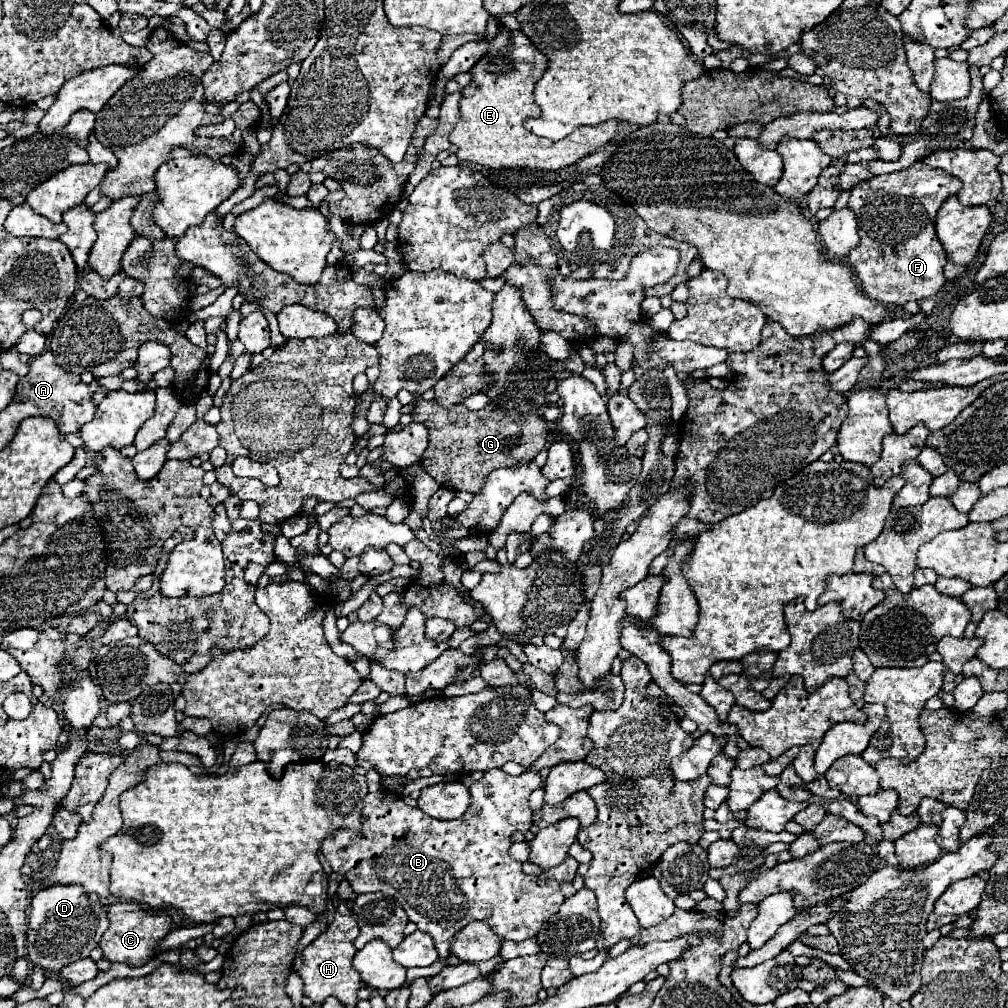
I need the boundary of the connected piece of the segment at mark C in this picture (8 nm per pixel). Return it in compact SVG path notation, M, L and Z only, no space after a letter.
M113 902L105 906L109 928L103 934L99 948L103 950L103 958L109 962L123 962L129 966L143 966L153 958L153 948L159 944L159 940L165 938L165 934L171 928L171 916L165 912L151 914L137 902Z

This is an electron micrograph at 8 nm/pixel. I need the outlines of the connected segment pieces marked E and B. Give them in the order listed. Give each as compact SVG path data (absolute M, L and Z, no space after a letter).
M509 30L513 50L501 50L497 54L485 54L471 70L471 82L463 88L461 120L451 132L451 142L457 146L457 158L461 162L473 162L491 170L499 168L535 168L535 170L559 170L575 164L583 156L599 150L617 132L617 120L609 120L597 126L581 126L579 132L553 142L531 134L523 122L525 118L539 118L539 108L533 100L533 86L541 78L545 68L545 56L517 30Z
M489 770L469 788L471 804L467 812L461 818L449 822L439 822L423 814L419 808L407 806L403 798L391 790L379 790L375 794L367 794L363 800L361 830L351 832L339 828L331 832L321 842L321 852L331 864L333 872L349 880L355 894L381 892L395 898L407 912L409 920L417 924L417 930L431 934L439 952L439 960L447 960L451 956L451 938L473 920L487 920L493 928L497 928L497 932L503 932L505 940L521 942L537 936L543 924L559 910L565 900L557 880L539 884L537 876L525 874L521 870L521 862L515 862L509 856L509 836L515 830L531 828L529 794L541 784L543 778L537 772L509 776L503 770Z

